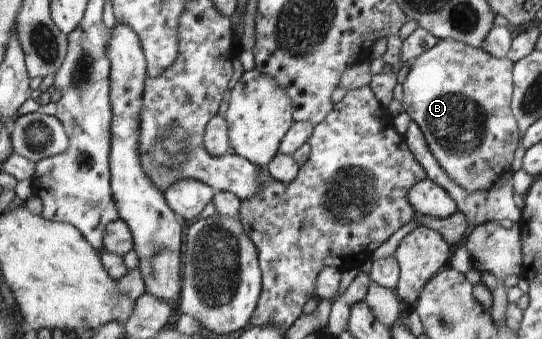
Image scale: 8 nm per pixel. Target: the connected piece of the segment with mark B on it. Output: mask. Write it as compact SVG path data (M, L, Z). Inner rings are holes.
M442 38L410 62L408 75L402 85L402 111L410 115L424 134L425 142L438 165L448 177L468 193L486 192L506 174L520 145L517 121L511 112L513 94L513 65L506 58L495 58L487 51L473 48L452 38Z

